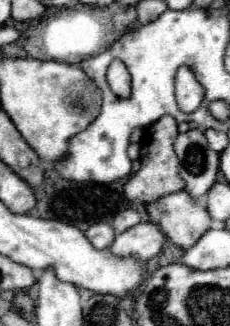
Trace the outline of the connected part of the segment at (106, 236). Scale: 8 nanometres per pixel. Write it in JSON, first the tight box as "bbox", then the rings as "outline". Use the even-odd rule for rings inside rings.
{"bbox":[86,222,116,248],"outline":[[[108,222],[92,224],[86,230],[86,238],[92,242],[94,248],[110,248],[110,244],[114,242],[114,236],[116,236],[116,232]]]}

